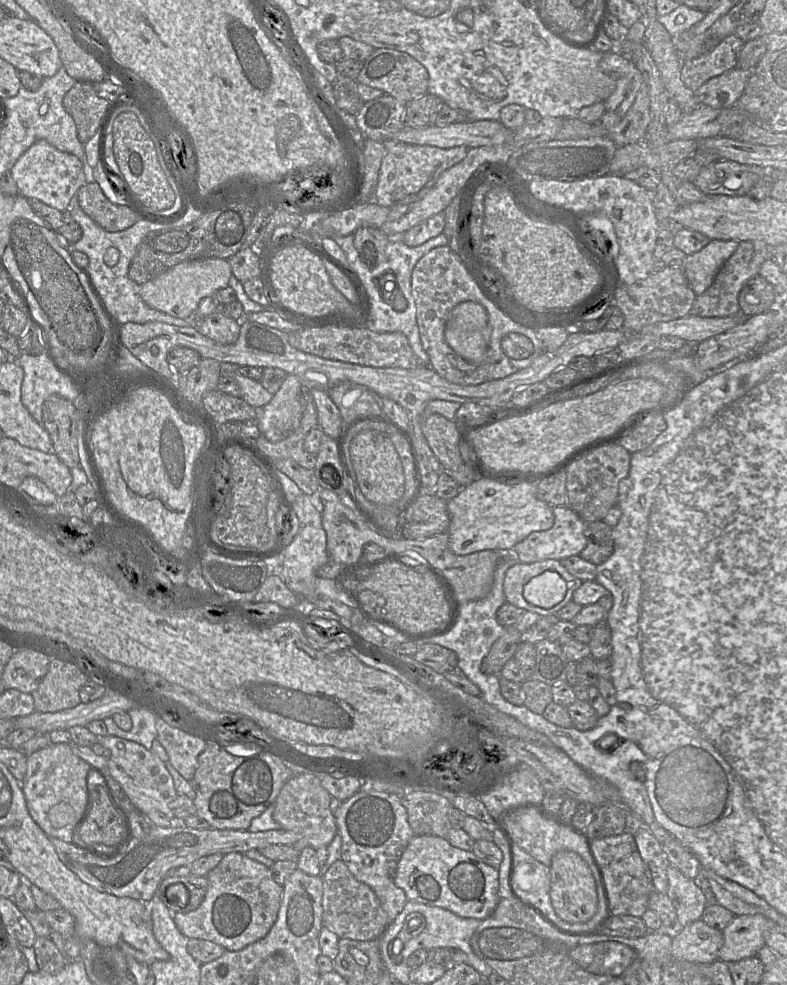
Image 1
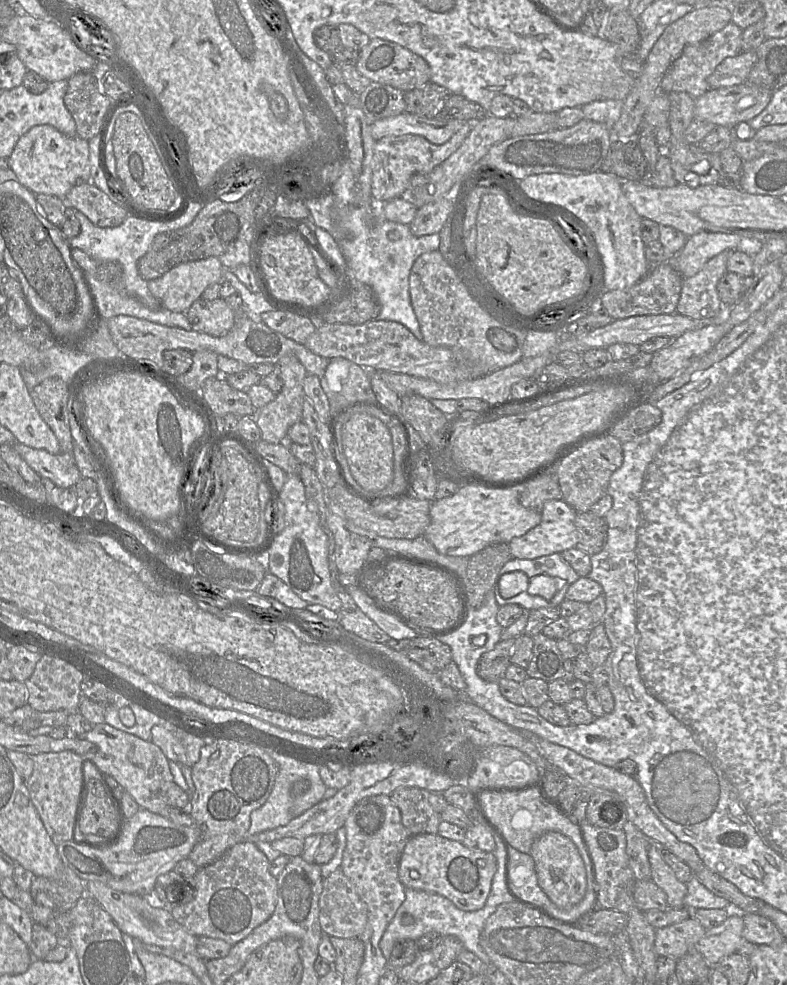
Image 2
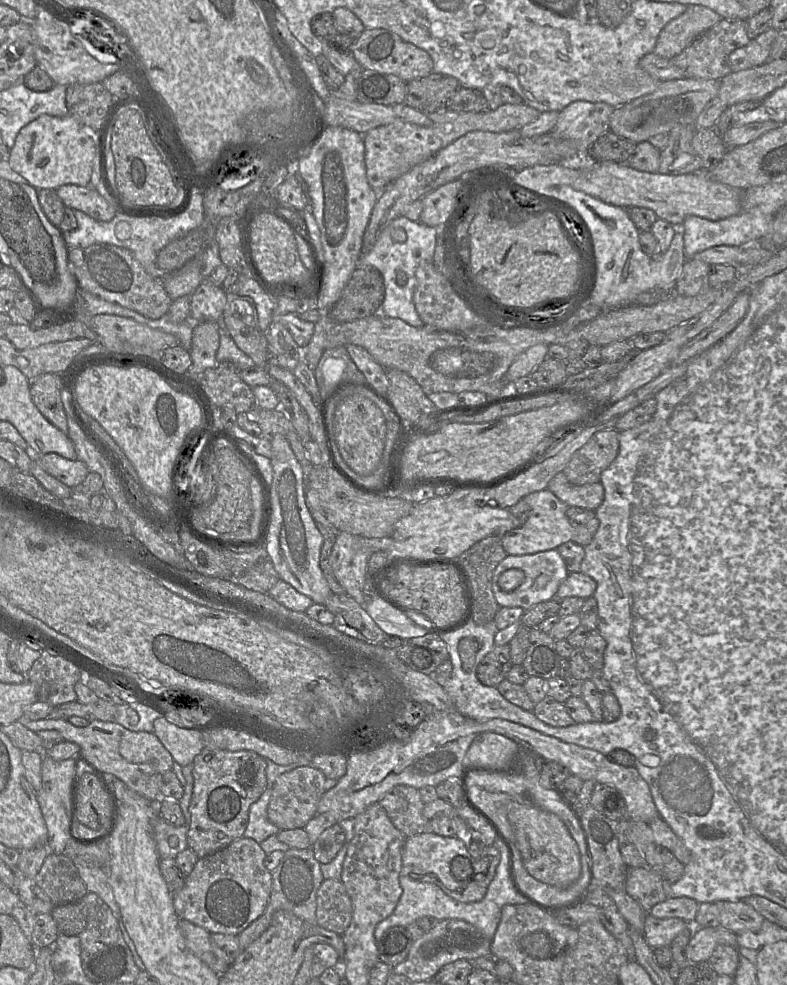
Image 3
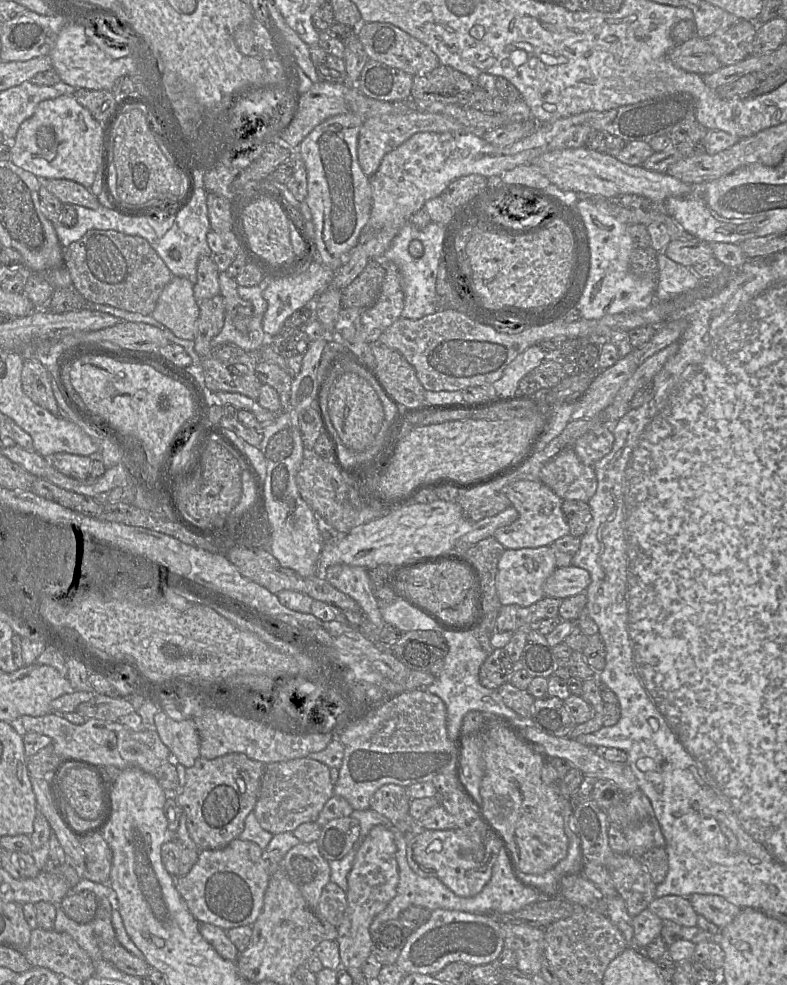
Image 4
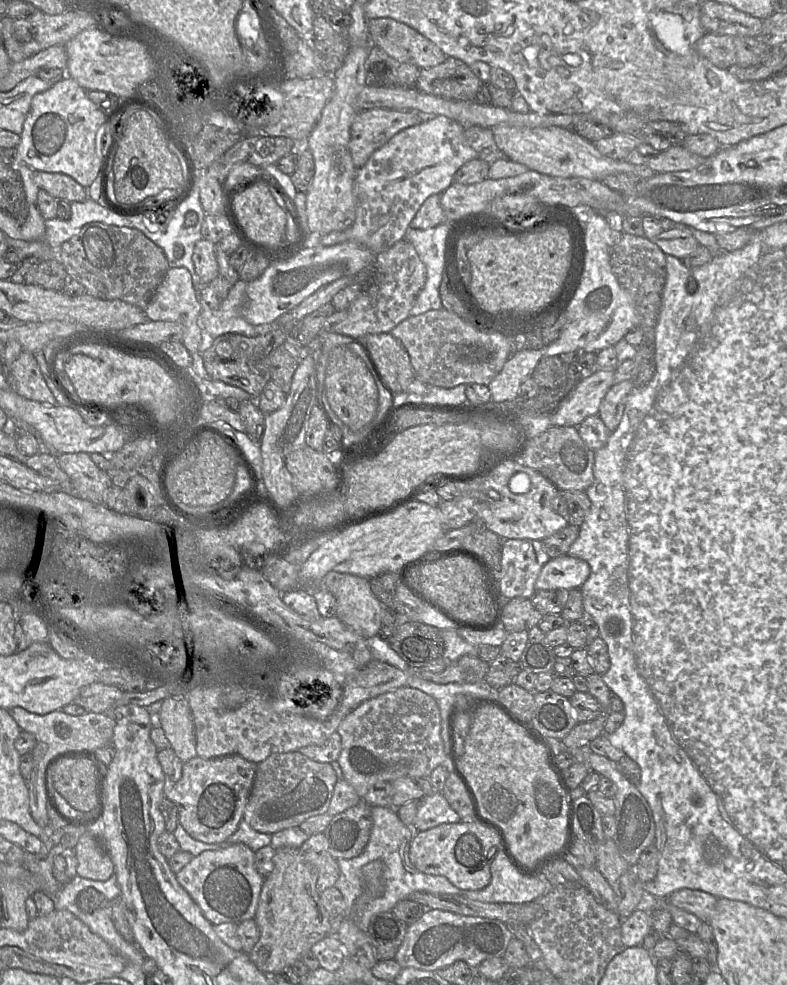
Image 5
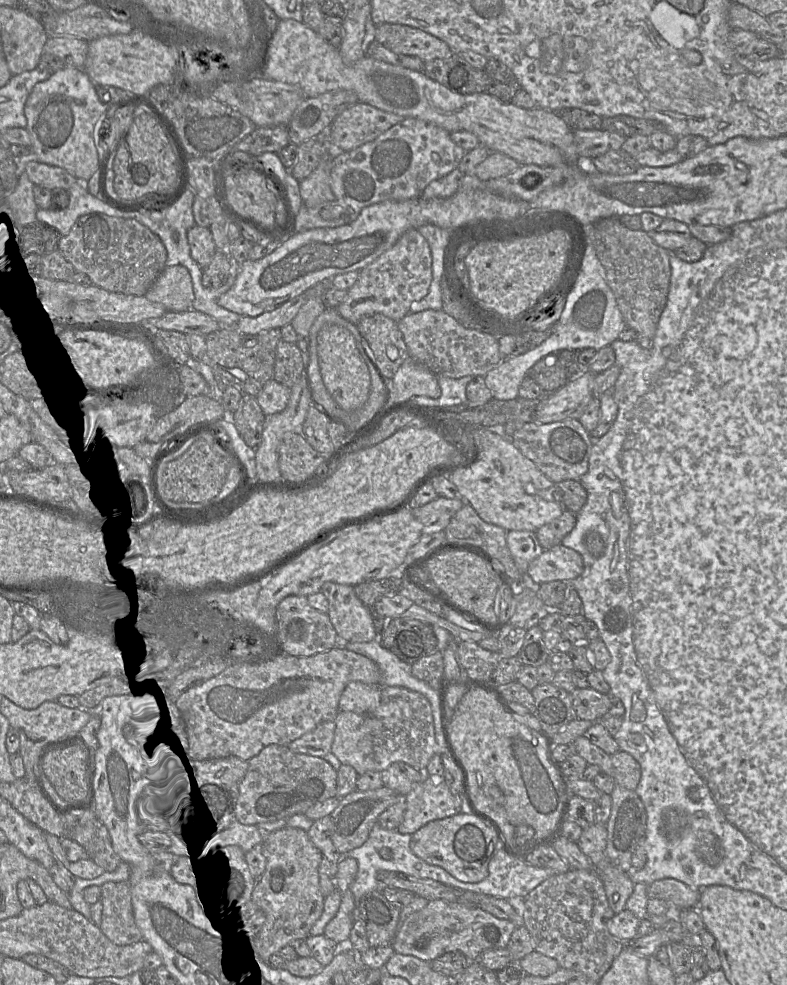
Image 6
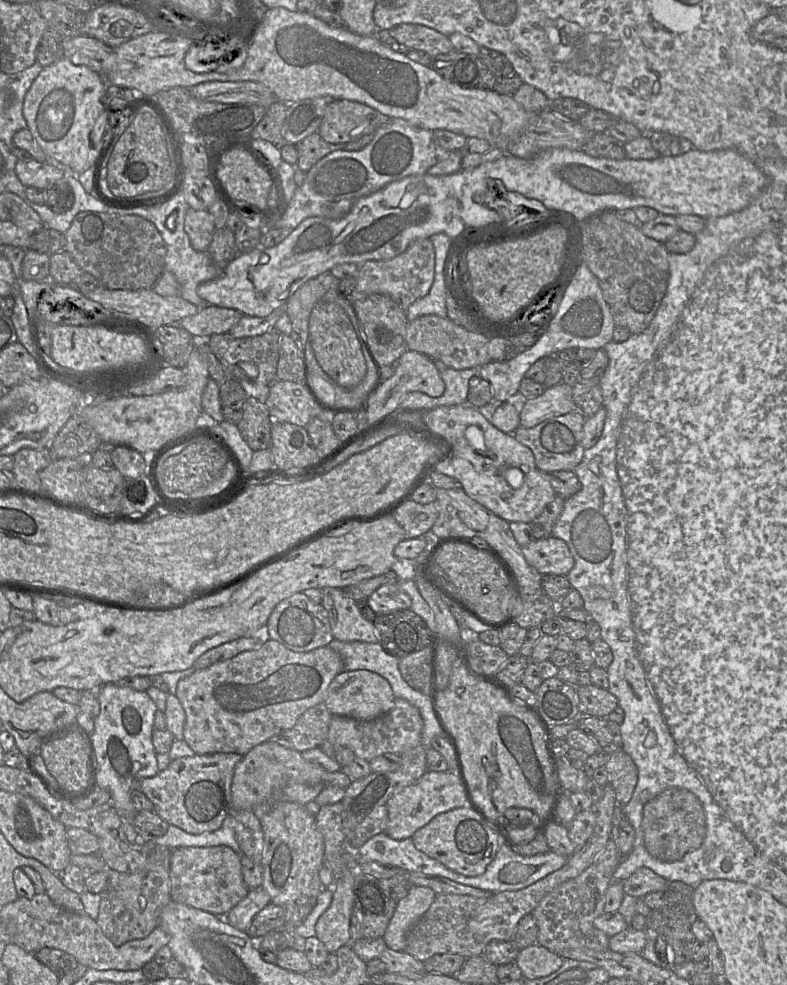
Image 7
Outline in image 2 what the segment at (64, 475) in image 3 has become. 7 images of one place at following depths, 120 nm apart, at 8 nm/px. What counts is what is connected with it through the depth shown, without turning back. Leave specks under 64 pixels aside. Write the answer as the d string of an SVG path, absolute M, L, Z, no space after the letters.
M17 441L12 446L35 472L42 478L50 479L58 487L74 487L82 478L71 454L50 454Z

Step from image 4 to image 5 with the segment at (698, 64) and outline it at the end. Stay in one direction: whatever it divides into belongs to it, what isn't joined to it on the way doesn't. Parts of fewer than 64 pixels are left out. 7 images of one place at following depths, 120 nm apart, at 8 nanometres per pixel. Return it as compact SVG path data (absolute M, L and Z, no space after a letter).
M706 33L696 42L695 49L715 66L729 70L736 63L734 36Z

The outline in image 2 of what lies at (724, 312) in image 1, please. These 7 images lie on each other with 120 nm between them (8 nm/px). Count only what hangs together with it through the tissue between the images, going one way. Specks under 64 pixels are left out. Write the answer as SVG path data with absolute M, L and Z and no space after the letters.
M727 250L710 259L693 277L683 278L683 287L677 313L698 322L710 323L724 312L718 293L718 283L728 272L727 261L733 250Z

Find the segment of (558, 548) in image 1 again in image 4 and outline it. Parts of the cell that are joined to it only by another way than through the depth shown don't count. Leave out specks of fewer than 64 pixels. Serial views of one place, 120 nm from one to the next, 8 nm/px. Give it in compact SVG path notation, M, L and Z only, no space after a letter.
M519 480L505 486L505 495L519 516L510 525L495 531L493 537L505 549L538 548L550 546L557 539L570 534L563 512L563 500L541 481Z

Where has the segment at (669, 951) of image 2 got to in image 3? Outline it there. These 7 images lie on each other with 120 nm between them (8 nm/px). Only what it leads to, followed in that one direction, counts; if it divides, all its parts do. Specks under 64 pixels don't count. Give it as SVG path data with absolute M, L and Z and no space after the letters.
M646 915L643 937L652 949L662 946L670 946L673 939L692 925L679 918L656 918Z

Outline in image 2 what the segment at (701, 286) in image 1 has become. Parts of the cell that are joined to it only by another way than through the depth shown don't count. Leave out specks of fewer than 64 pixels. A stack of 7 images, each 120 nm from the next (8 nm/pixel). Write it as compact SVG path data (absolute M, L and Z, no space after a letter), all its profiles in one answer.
M702 231L688 237L688 240L675 256L674 266L683 278L696 275L715 256L727 250L736 250L742 240L737 233Z

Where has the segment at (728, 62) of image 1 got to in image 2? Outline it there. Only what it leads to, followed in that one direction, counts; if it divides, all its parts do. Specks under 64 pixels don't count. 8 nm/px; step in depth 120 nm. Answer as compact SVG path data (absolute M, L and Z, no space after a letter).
M729 22L720 31L712 34L700 43L688 45L682 54L669 67L661 81L661 90L664 92L686 92L693 98L702 96L710 90L707 78L714 72L715 68L726 58L734 57L742 50L743 30L733 22Z

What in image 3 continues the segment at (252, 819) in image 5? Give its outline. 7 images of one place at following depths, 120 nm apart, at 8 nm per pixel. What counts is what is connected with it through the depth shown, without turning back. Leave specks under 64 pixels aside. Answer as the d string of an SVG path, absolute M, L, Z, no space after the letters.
M299 766L279 775L272 787L267 808L269 821L280 830L304 828L317 814L318 804L326 792L325 781L323 772L313 766Z

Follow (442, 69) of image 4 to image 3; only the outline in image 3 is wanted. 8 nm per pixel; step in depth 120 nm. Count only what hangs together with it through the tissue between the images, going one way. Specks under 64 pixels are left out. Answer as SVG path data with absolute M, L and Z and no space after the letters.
M432 72L407 83L404 103L420 112L431 114L446 108L447 102L460 87L456 78Z

